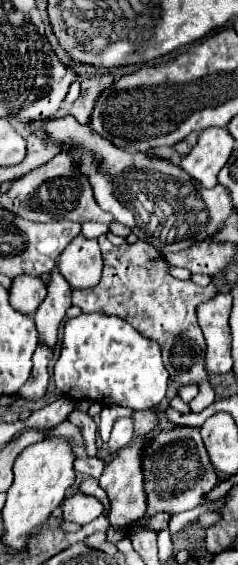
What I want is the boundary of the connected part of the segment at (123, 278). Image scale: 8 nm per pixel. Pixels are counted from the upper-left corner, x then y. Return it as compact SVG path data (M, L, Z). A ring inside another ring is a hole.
M99 236L101 254L105 260L103 278L95 288L73 288L73 302L83 302L83 312L103 312L125 318L143 336L155 340L161 346L165 368L173 382L189 382L199 386L199 394L189 402L193 412L201 412L215 402L215 390L209 382L205 368L205 338L197 324L195 308L203 300L217 294L215 284L201 288L191 280L177 280L169 274L171 264L163 254L147 242L113 246L105 236ZM153 262L153 266L151 266Z

